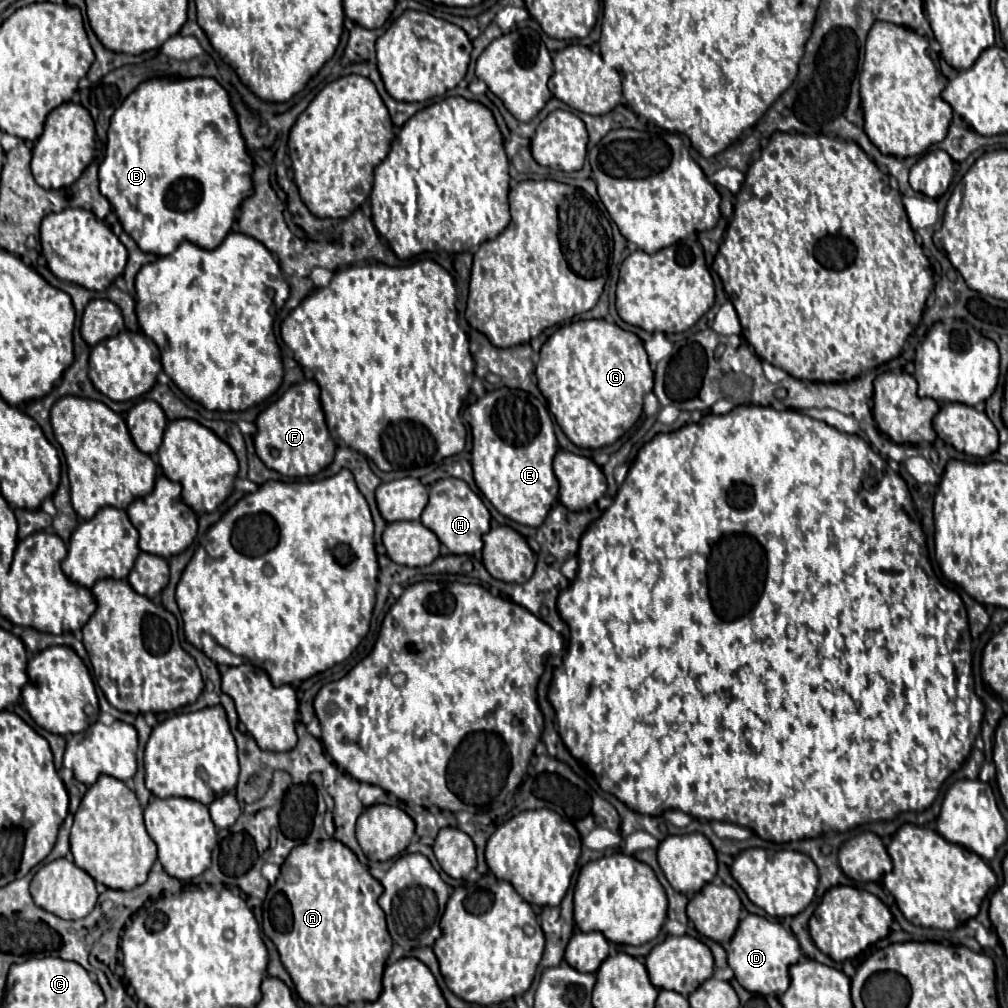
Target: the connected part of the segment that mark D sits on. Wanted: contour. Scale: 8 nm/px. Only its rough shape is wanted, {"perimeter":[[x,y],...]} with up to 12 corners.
{"perimeter":[[748,914],[728,966],[748,992],[780,996],[802,950],[778,922]]}

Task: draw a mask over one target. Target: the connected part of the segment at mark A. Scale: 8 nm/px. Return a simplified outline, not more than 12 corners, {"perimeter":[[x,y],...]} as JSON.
{"perimeter":[[340,842],[296,846],[264,934],[298,996],[374,1002],[382,886]]}

